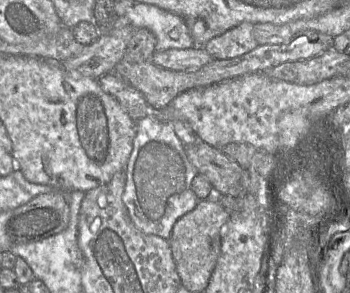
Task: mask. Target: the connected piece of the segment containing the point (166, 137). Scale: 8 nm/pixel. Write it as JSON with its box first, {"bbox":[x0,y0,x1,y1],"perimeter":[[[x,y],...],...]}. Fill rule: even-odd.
{"bbox":[123,113,200,240],"perimeter":[[[151,113],[135,124],[133,149],[125,169],[123,203],[140,231],[169,240],[175,223],[200,202],[191,187],[198,172],[188,160],[185,145],[178,139],[170,123]]]}

